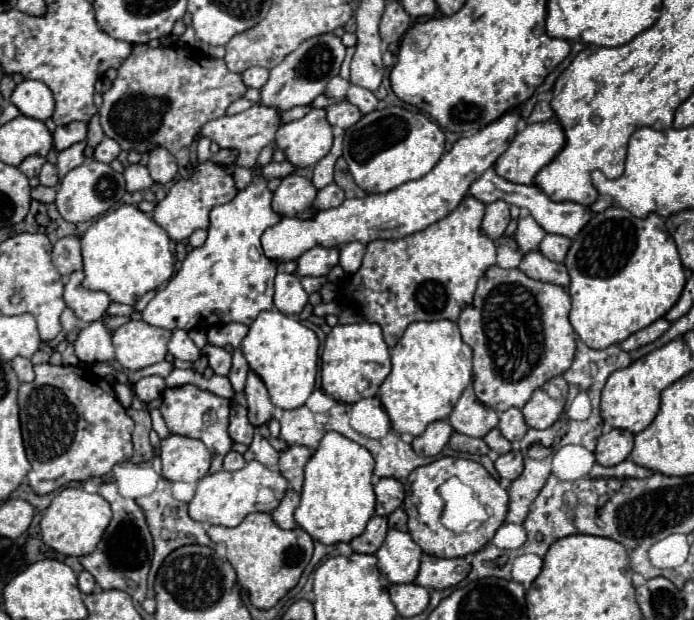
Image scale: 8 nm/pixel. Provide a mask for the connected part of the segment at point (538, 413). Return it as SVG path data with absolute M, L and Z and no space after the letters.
M538 388L530 400L526 402L526 406L522 408L522 414L524 414L524 420L530 428L538 428L538 430L544 430L544 428L550 428L562 414L564 410L564 398L560 400L554 400L548 396L546 388Z

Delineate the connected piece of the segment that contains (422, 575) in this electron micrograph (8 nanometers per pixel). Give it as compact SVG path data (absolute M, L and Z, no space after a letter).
M430 554L422 556L420 572L416 578L418 586L444 590L462 582L470 572L470 564L464 558L436 558Z

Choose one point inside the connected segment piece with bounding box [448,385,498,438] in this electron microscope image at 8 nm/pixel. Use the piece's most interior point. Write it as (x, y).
(470, 417)

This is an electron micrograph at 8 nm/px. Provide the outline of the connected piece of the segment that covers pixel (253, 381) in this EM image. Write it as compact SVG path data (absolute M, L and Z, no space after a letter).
M254 372L248 374L244 394L248 398L248 420L250 420L250 424L254 428L268 424L274 418L274 406L268 398L268 390L266 390L264 382Z

